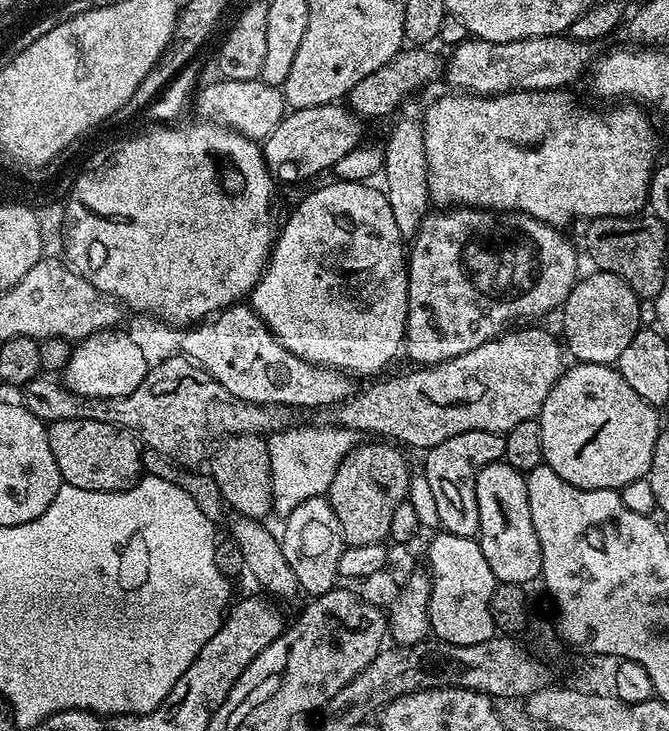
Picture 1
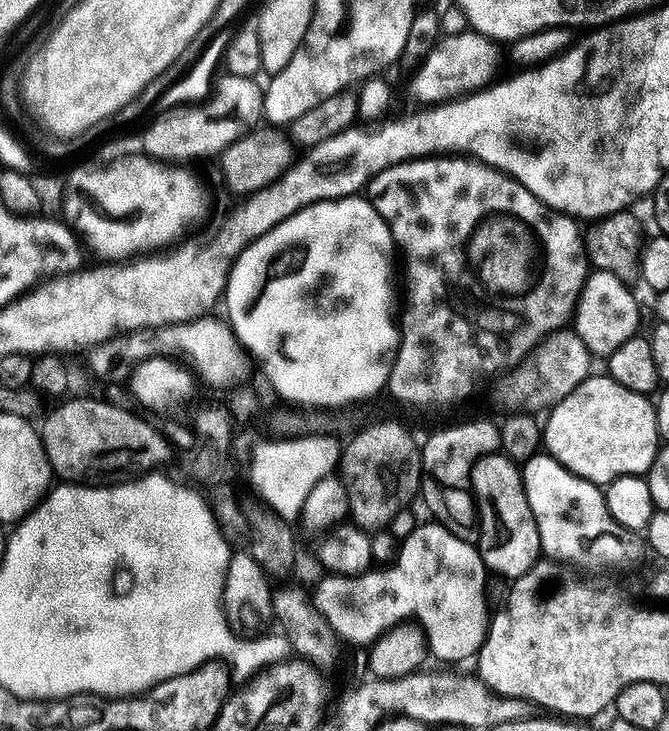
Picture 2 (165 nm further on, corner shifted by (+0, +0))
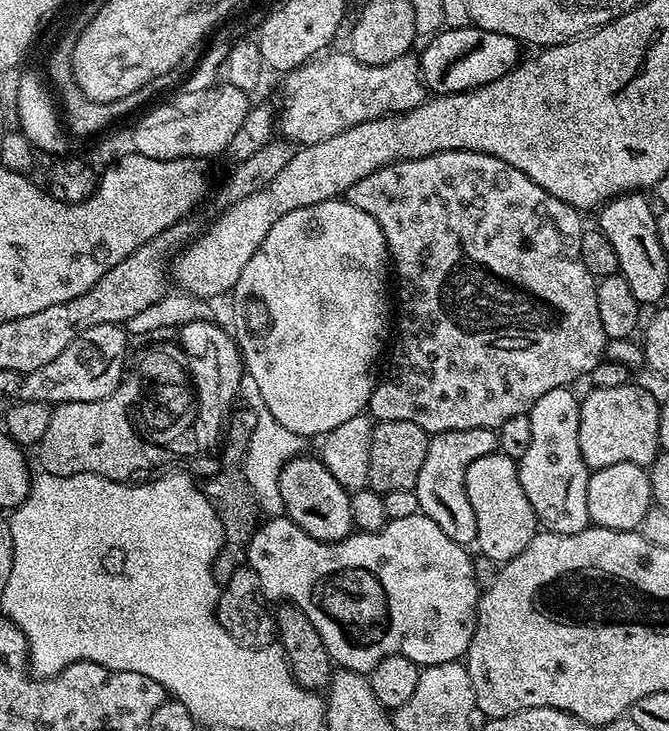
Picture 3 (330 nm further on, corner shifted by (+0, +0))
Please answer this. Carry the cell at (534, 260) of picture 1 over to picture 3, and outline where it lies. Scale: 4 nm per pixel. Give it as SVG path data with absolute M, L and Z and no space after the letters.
M446 150L426 158L387 164L374 174L362 178L362 182L346 193L346 199L348 203L358 206L358 210L366 210L366 214L378 222L384 241L388 243L395 279L396 276L400 279L400 325L396 328L392 365L388 368L388 377L373 387L372 396L368 399L367 411L377 421L414 422L414 426L422 426L422 430L429 434L471 428L496 430L502 422L506 422L506 418L531 412L534 402L538 402L546 390L571 385L571 380L578 379L583 372L584 375L591 374L594 366L605 359L604 347L609 347L610 341L602 330L602 318L598 318L597 277L591 276L586 266L582 266L582 234L586 228L580 225L581 213L566 202L554 198L554 194L542 190L542 186L526 178L522 170L514 170L514 166L490 154Z

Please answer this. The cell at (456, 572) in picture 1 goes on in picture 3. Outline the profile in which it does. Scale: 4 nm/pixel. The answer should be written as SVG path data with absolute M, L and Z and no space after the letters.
M281 514L275 518L265 519L262 526L257 527L251 542L246 545L246 552L248 552L247 567L251 568L253 574L257 576L261 593L269 601L272 599L276 600L275 602L287 602L300 608L302 614L306 614L306 618L314 622L314 630L322 634L322 642L326 650L340 668L349 668L351 672L367 674L374 666L378 666L378 662L382 662L382 658L391 656L405 656L421 666L431 666L460 660L468 651L476 629L476 606L482 595L482 590L477 586L474 578L473 557L464 553L467 552L465 545L456 544L450 538L446 538L446 534L442 534L442 530L438 530L438 526L434 526L434 522L428 516L417 514L408 518L389 520L387 526L377 532L356 532L336 544L323 544L321 540L310 538L310 534L302 531L293 520L288 519L287 515Z

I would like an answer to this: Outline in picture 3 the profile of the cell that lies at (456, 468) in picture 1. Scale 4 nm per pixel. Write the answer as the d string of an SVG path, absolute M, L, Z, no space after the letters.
M490 428L437 432L428 441L426 462L422 462L414 489L420 503L419 511L430 517L434 526L456 544L472 546L476 543L474 506L470 506L470 498L466 498L466 470L470 470L470 462L497 451L497 448L496 432Z

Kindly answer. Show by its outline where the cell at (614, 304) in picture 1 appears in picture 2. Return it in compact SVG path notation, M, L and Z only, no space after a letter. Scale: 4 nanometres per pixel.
M589 271L580 291L574 313L574 330L592 352L593 357L606 358L622 346L630 337L637 335L640 328L640 304L633 289L609 272Z

